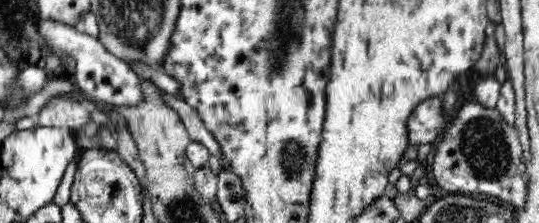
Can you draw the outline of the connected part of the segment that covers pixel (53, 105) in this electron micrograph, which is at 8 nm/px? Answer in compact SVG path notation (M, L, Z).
M53 97L39 110L36 126L46 127L85 127L89 120L89 109L82 101L71 98Z

